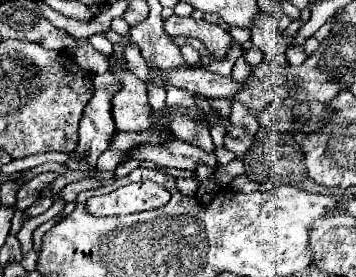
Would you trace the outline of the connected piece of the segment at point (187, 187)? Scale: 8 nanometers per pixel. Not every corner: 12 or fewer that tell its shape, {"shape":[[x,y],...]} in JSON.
{"shape":[[179,178],[177,190],[195,196],[199,182],[195,178]]}

